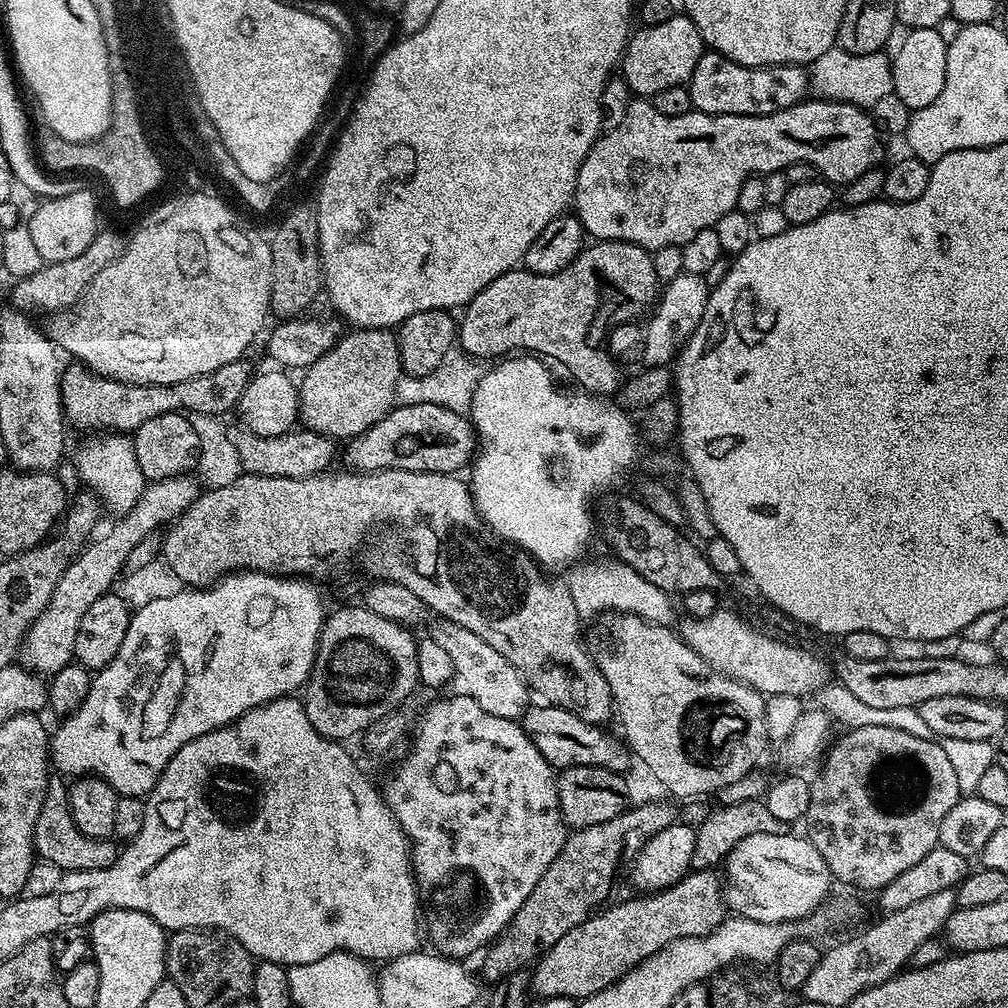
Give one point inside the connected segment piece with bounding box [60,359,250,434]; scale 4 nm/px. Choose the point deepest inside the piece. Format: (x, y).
(96, 404)

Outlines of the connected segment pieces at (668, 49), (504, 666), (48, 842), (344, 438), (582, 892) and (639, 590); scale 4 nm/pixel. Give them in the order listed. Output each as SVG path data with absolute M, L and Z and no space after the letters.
M677 14L666 18L658 26L641 27L640 32L633 31L624 47L622 72L628 83L631 95L636 98L650 98L658 94L658 90L666 90L670 86L687 85L694 74L694 66L698 66L698 58L702 58L706 45L698 26L686 14Z
M444 622L441 625L441 628L430 632L430 638L438 642L438 646L443 646L450 662L454 662L455 679L458 684L460 680L459 691L463 695L474 698L474 702L478 702L478 706L482 706L486 714L519 721L530 707L530 701L528 701L530 689L522 673L514 666L510 666L510 662L506 662L506 658L502 658L502 654L498 654L494 646L482 642L478 634L457 624Z
M60 774L49 775L42 808L34 826L32 842L35 845L35 855L39 859L54 862L64 872L102 870L114 863L118 855L118 848L115 848L117 845L111 839L90 838L82 834L78 826L74 826L68 805L68 784L65 777Z
M357 328L348 330L337 339L336 345L331 348L326 354L314 362L309 368L303 369L301 380L298 380L298 391L300 394L300 414L298 417L299 423L305 429L311 429L329 438L335 438L340 442L347 442L352 437L362 434L366 430L370 430L370 426L377 424L379 420L393 408L397 407L398 399L396 400L396 391L400 388L400 376L402 377L402 369L400 367L400 341L397 333L390 328Z
M652 800L637 808L629 806L622 814L610 818L610 822L598 822L598 826L573 831L565 839L558 858L554 858L546 874L538 878L538 886L530 890L530 898L522 902L522 910L514 914L512 921L483 953L485 978L499 982L510 974L527 969L527 964L528 967L535 965L544 952L562 938L562 934L574 930L574 926L593 915L611 894L612 879L620 863L635 860L642 846L654 838L658 830L666 830L666 826L677 823L678 808L676 810L674 805L667 804L672 802L664 800Z
M619 562L611 563L605 568L576 566L567 573L569 576L566 577L566 583L570 590L570 598L574 598L574 606L580 617L588 618L588 616L598 615L599 612L608 612L607 614L641 616L652 624L671 625L673 597L669 593L658 590L654 582L646 582L642 574L638 574L628 565Z

